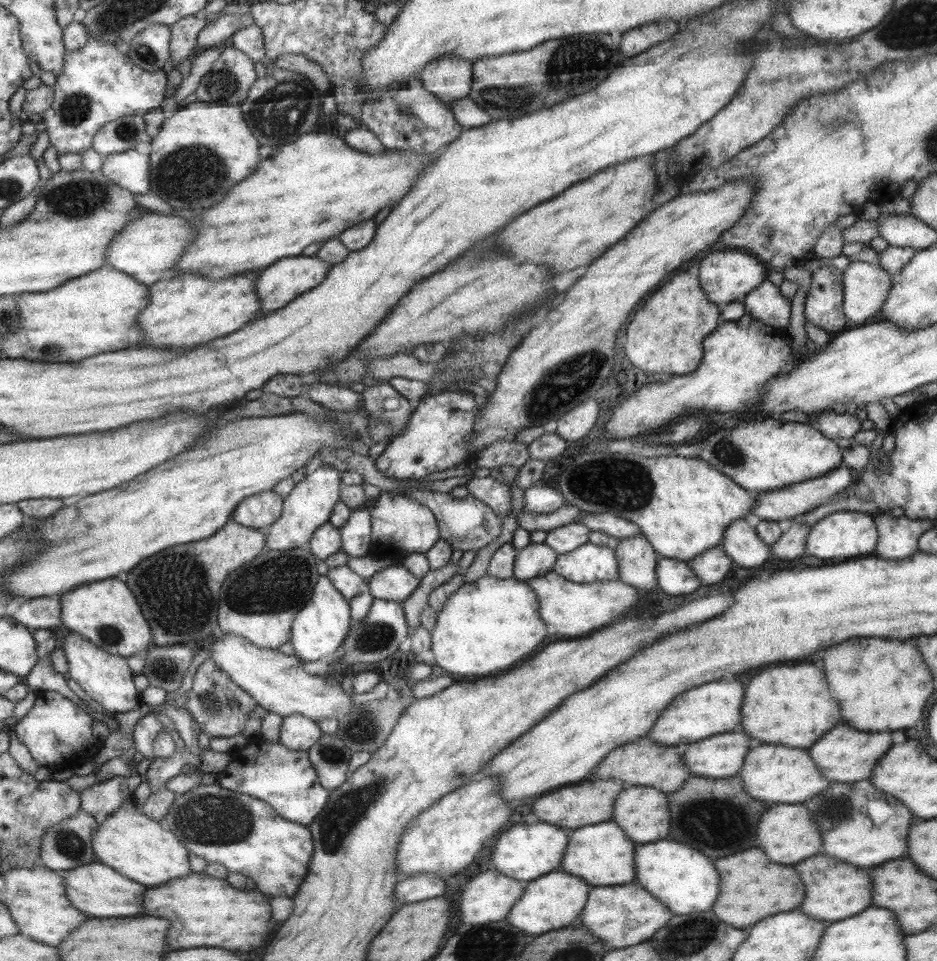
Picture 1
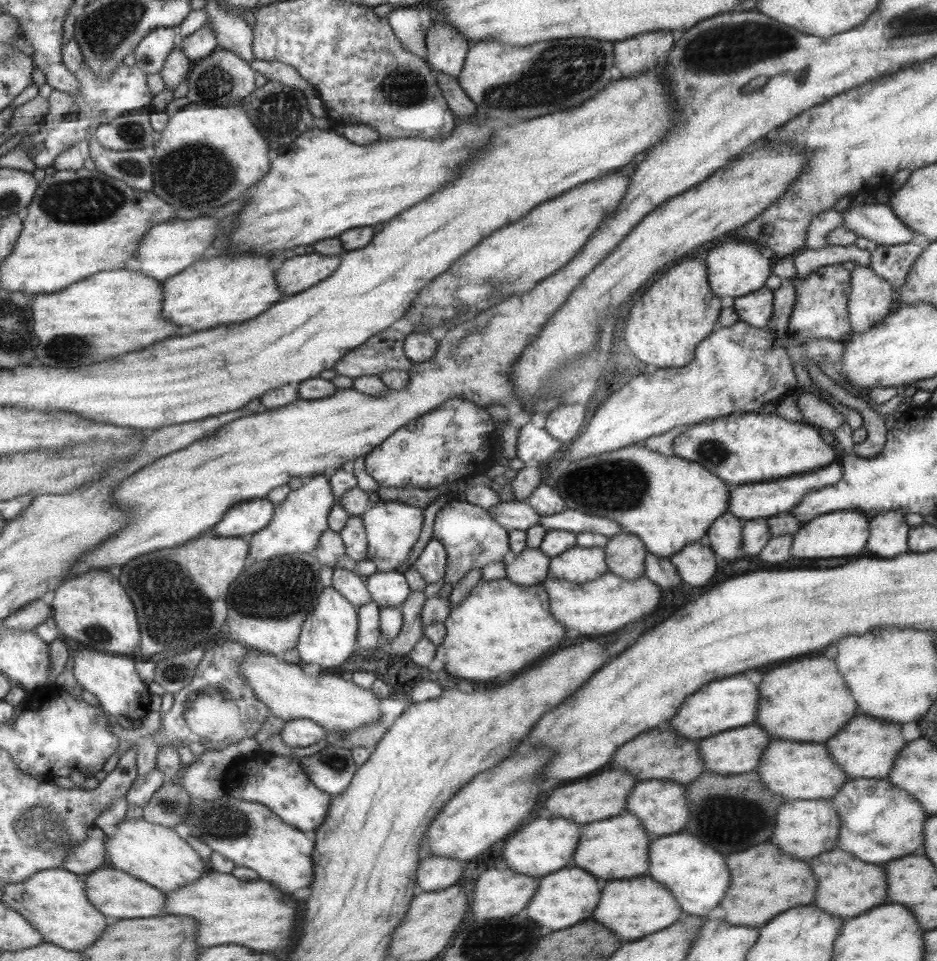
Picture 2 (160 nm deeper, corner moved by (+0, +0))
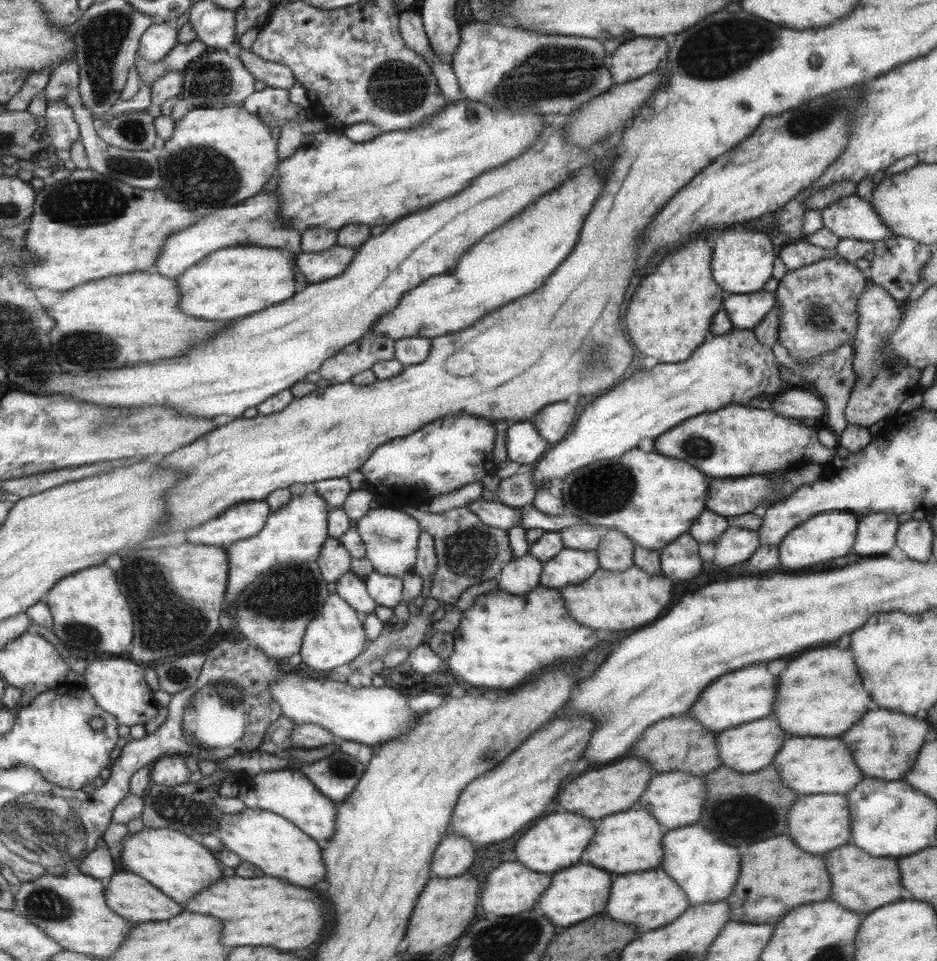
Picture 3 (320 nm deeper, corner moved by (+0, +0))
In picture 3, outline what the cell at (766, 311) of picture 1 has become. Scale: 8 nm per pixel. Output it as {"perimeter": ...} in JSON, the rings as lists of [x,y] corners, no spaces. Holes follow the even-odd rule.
{"perimeter":[[[761,289],[750,294],[725,295],[721,307],[727,313],[732,328],[749,330],[763,320],[774,304],[774,294]]]}

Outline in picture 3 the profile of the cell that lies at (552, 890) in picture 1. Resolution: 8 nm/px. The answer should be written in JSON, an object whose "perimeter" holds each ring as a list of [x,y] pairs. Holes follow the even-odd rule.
{"perimeter":[[[582,861],[553,874],[551,884],[541,894],[537,906],[539,906],[541,914],[556,927],[571,926],[571,924],[577,924],[605,908],[607,896],[609,896],[609,886],[611,886],[609,871]]]}

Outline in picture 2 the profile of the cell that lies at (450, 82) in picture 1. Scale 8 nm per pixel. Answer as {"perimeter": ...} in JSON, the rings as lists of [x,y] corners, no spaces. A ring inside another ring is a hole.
{"perimeter":[[[445,22],[431,23],[424,33],[427,66],[432,72],[448,74],[455,77],[459,74],[468,50],[467,40],[455,28]]]}

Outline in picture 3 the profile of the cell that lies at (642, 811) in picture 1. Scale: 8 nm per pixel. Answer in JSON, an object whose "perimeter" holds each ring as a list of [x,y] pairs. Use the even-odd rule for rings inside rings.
{"perimeter":[[[677,771],[654,774],[647,783],[647,790],[641,795],[637,806],[648,810],[651,816],[665,828],[677,828],[685,824],[693,824],[703,810],[706,799],[706,786],[703,784],[704,777]]]}

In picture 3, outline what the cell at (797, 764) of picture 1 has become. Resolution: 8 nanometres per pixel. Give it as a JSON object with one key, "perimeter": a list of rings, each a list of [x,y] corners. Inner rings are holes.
{"perimeter":[[[821,736],[786,737],[779,754],[773,757],[772,764],[787,785],[798,795],[847,794],[864,777],[853,760],[853,755],[841,738],[821,738]]]}

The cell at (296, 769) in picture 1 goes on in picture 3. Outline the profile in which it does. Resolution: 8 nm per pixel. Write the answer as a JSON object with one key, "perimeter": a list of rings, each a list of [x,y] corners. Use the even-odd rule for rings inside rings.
{"perimeter":[[[283,768],[263,771],[252,776],[240,773],[236,781],[240,786],[237,797],[244,801],[247,808],[259,808],[280,814],[295,823],[299,830],[306,831],[319,848],[323,849],[328,845],[335,830],[336,803],[323,796],[301,771]]]}

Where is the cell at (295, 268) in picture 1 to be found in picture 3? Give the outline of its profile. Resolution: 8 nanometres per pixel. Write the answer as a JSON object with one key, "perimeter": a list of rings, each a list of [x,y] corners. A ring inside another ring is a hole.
{"perimeter":[[[333,246],[319,252],[297,253],[296,268],[308,283],[317,283],[341,274],[358,247]]]}

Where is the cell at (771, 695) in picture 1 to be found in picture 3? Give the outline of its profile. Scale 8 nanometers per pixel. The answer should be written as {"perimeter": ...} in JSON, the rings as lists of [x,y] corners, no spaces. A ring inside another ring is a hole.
{"perimeter":[[[849,648],[809,650],[789,660],[776,680],[777,700],[771,714],[787,736],[839,736],[849,730],[871,704]]]}

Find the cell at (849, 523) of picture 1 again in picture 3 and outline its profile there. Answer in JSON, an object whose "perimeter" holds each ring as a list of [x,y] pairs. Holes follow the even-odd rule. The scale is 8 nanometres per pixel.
{"perimeter":[[[828,511],[818,513],[800,526],[793,528],[785,538],[776,545],[778,551],[778,568],[785,568],[789,572],[809,568],[813,564],[839,558],[851,554],[852,544],[857,534],[857,520],[855,514],[845,514],[845,511]]]}

